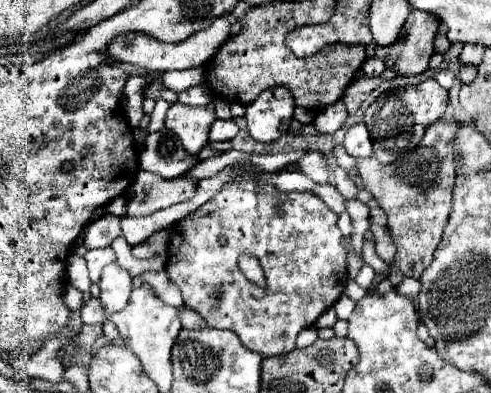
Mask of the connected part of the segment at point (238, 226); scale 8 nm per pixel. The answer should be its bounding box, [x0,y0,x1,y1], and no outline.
[166,164,346,357]

